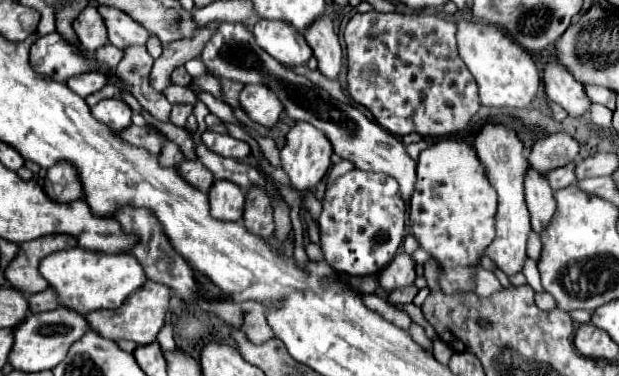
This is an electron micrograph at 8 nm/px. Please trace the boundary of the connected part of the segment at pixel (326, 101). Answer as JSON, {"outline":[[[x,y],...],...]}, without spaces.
{"outline":[[[221,22],[209,42],[203,46],[199,60],[215,76],[241,82],[241,84],[263,84],[277,94],[283,110],[291,122],[309,122],[325,134],[331,142],[333,152],[341,158],[349,158],[355,168],[369,172],[383,172],[399,182],[403,200],[409,200],[415,186],[415,162],[407,156],[405,146],[399,138],[389,134],[385,128],[371,122],[359,108],[335,100],[327,90],[315,86],[307,76],[295,74],[291,68],[273,60],[261,46],[257,46],[253,32],[245,24]]]}

